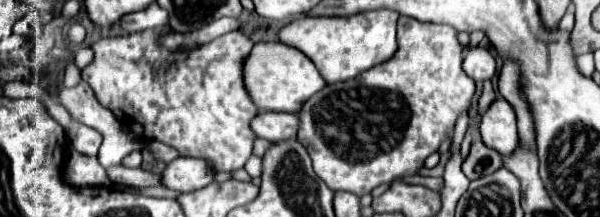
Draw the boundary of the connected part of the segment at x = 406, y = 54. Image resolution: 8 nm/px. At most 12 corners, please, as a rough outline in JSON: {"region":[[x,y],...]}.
{"region":[[453,27],[299,111],[315,173],[363,197],[415,175],[471,109]]}

